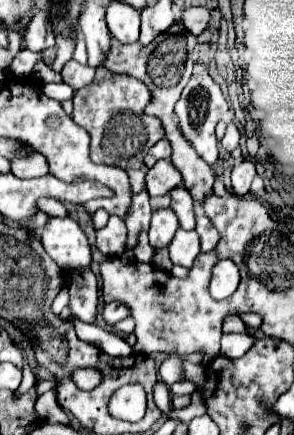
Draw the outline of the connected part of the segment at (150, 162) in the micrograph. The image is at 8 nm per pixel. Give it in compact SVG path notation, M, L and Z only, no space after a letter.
M164 138L164 140L156 142L156 144L148 150L148 154L144 154L144 164L146 164L148 168L152 168L158 160L170 160L170 154L172 154L170 142Z

